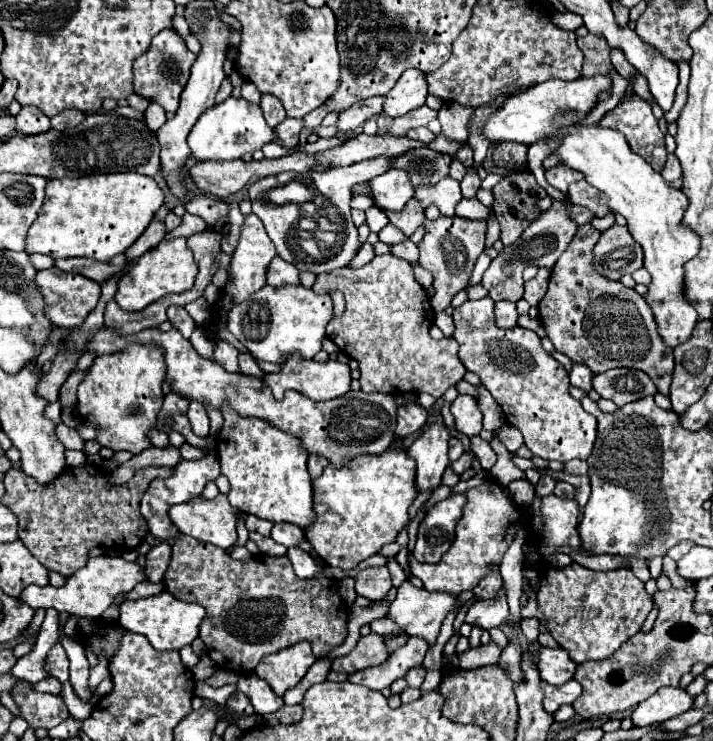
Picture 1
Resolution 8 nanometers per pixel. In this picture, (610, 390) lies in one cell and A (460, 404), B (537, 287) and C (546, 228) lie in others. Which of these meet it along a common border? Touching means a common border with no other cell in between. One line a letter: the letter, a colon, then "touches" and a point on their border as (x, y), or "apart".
A: apart
B: apart
C: apart

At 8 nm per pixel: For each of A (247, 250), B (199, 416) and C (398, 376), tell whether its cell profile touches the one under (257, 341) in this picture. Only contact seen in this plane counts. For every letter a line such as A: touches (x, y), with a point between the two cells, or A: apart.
A: touches (240, 302)
B: apart
C: touches (319, 293)

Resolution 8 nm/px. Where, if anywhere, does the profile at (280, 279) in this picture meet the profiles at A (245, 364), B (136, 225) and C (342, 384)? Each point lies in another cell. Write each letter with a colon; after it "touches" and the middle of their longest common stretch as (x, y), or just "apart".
A: apart
B: apart
C: apart

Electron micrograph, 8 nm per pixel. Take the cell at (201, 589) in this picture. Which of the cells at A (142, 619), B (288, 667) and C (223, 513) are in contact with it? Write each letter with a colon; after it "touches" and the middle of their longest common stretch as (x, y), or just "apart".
A: touches (189, 602)
B: touches (288, 647)
C: touches (205, 542)

